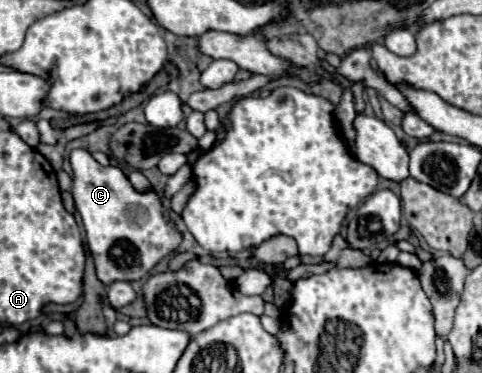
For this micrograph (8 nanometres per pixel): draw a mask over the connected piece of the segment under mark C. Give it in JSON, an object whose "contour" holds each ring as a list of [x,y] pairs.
{"contour":[[[85,149],[71,151],[71,167],[73,167],[73,189],[71,189],[71,193],[75,199],[77,211],[83,219],[85,237],[87,237],[87,243],[89,243],[89,249],[93,253],[95,267],[97,267],[97,277],[105,287],[109,283],[115,283],[115,281],[139,281],[139,279],[143,279],[145,275],[149,275],[149,271],[163,257],[167,257],[169,253],[175,253],[179,249],[181,233],[175,227],[175,223],[165,217],[161,195],[157,193],[157,189],[153,185],[147,191],[137,191],[119,167],[99,165],[91,157],[91,153]]]}

